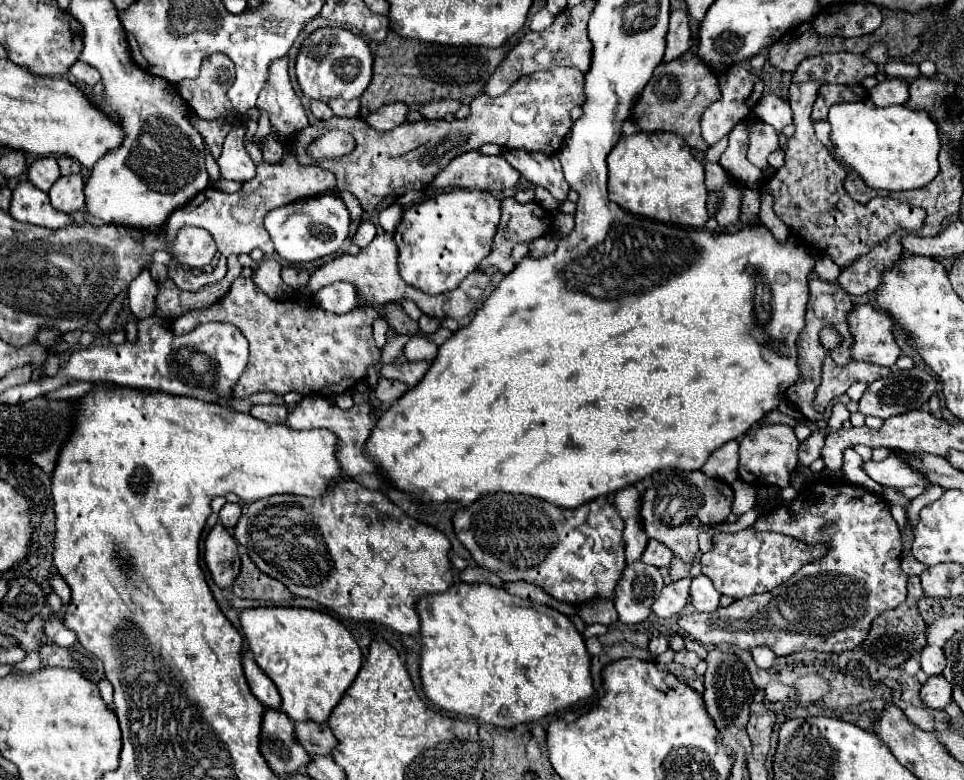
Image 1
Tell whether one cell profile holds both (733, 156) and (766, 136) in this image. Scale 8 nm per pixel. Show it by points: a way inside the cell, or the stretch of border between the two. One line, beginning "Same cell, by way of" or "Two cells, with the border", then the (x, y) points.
Two cells, with the border (756, 119), (755, 123), (748, 129), (747, 158), (754, 165), (756, 165), (756, 167), (759, 167), (761, 170), (763, 170)

